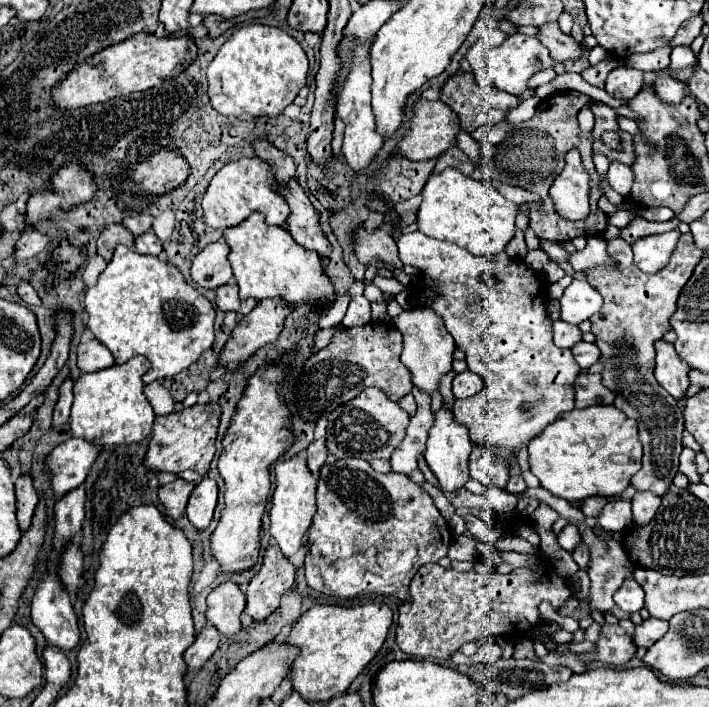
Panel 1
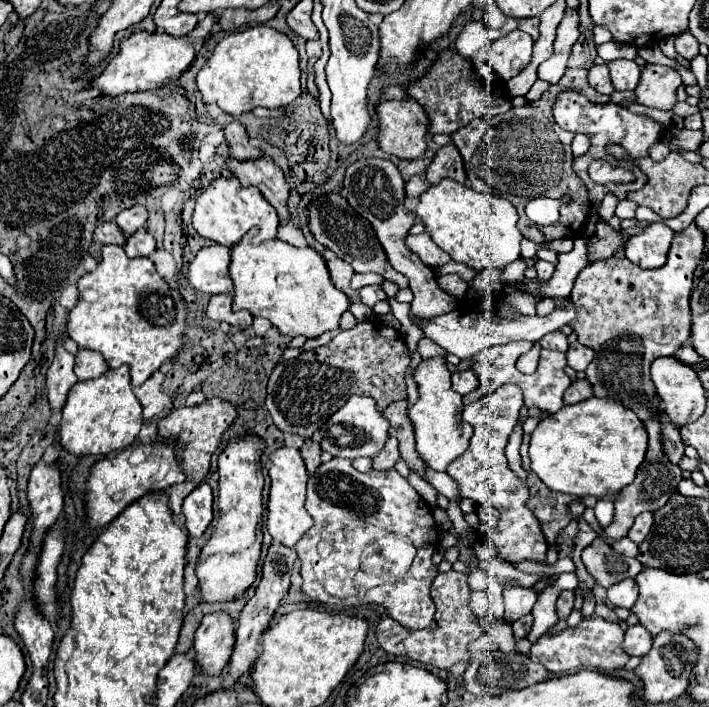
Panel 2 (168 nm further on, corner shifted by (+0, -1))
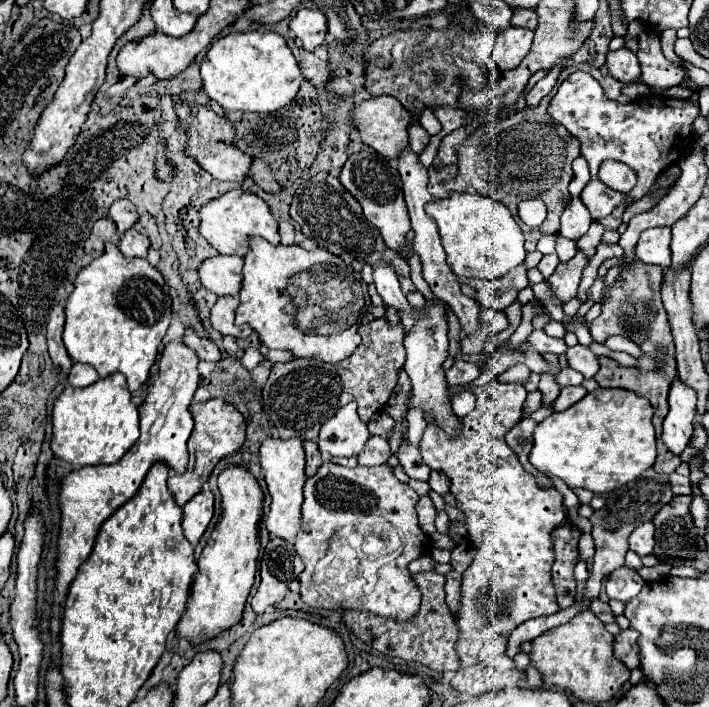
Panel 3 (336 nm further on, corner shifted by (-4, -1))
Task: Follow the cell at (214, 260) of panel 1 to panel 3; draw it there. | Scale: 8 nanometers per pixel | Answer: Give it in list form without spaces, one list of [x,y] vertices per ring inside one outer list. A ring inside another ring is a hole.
[[[217,254],[213,258],[203,260],[197,272],[201,284],[217,296],[237,296],[241,288],[241,268],[241,256]]]

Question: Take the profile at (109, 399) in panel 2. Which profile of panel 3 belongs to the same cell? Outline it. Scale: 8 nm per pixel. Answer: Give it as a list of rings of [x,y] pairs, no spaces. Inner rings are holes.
[[[77,362],[67,380],[71,386],[67,386],[53,404],[53,454],[73,466],[117,462],[139,438],[139,408],[131,406],[125,376],[115,372],[99,380],[91,364]]]

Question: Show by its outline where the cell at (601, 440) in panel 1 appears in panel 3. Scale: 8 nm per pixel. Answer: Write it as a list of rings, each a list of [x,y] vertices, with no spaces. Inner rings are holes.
[[[599,388],[597,392],[589,392],[583,400],[579,400],[577,404],[573,404],[571,408],[563,410],[563,412],[553,412],[551,416],[547,416],[541,424],[537,424],[535,432],[533,432],[533,448],[531,448],[531,454],[529,454],[529,460],[531,464],[541,472],[541,474],[547,474],[547,476],[557,476],[559,480],[563,480],[569,488],[585,488],[585,490],[591,490],[595,494],[603,494],[603,492],[611,492],[631,480],[635,480],[641,472],[645,472],[645,468],[649,468],[655,458],[657,458],[657,438],[655,438],[655,430],[653,430],[653,424],[651,424],[651,416],[653,416],[653,408],[649,406],[649,402],[645,398],[639,398],[635,392],[629,392],[629,390],[621,390],[621,388]]]

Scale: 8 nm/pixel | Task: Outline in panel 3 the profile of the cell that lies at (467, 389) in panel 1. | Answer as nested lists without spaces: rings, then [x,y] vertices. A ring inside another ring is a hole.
[[[457,360],[449,370],[447,370],[447,382],[451,386],[467,386],[479,376],[479,368],[473,362]]]

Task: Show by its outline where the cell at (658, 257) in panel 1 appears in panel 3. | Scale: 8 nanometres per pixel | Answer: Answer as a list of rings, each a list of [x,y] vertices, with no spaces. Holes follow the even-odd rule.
[[[649,228],[637,242],[637,258],[645,264],[657,264],[661,268],[671,266],[671,228]]]

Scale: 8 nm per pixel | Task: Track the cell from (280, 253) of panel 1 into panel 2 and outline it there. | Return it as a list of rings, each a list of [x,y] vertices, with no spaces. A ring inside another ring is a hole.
[[[249,230],[243,240],[231,250],[229,274],[235,294],[211,296],[207,316],[215,322],[227,322],[235,328],[249,328],[253,316],[267,318],[283,336],[319,338],[323,332],[339,330],[341,314],[349,308],[349,298],[343,290],[335,288],[325,258],[313,248],[295,248],[279,238],[251,244],[257,230]],[[233,300],[233,310],[231,310]],[[239,310],[239,312],[237,312]],[[247,310],[247,312],[245,312]],[[251,314],[253,316],[251,316]]]

